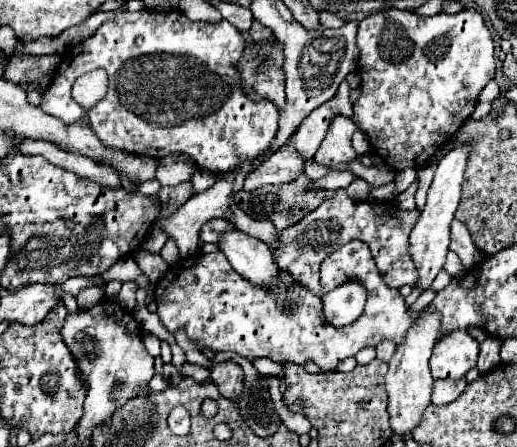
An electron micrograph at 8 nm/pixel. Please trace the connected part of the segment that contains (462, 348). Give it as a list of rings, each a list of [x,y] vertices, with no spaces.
[[[450,332],[442,336],[432,352],[430,370],[434,378],[450,378],[460,380],[468,370],[476,368],[476,360],[480,356],[480,344],[468,332]]]

